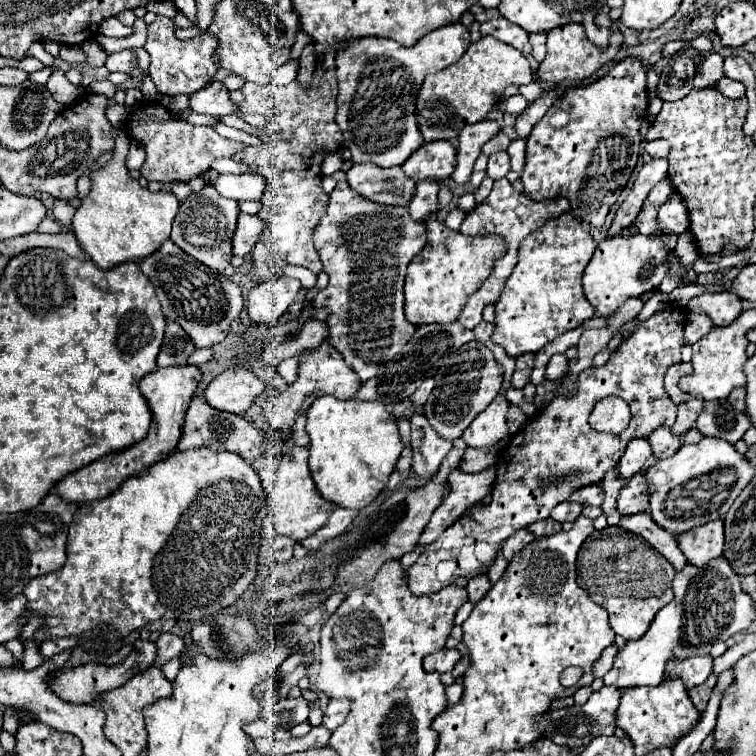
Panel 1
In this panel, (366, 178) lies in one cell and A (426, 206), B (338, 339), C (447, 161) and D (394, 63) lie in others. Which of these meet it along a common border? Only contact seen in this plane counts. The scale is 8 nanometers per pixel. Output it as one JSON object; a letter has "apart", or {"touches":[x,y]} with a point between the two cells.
{"A":{"touches":[414,194]},"B":{"touches":[371,199]},"C":{"touches":[408,175]},"D":{"touches":[377,164]}}

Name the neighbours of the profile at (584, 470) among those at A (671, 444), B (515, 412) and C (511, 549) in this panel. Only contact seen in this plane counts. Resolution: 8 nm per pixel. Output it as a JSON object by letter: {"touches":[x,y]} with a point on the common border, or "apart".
{"A":{"touches":[657,430]},"B":{"touches":[521,429]},"C":{"touches":[511,535]}}

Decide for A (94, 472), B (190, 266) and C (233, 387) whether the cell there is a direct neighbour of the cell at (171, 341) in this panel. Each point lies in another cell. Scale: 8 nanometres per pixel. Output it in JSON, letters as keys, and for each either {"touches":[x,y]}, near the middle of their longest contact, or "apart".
{"A":{"touches":[172,365]},"B":{"touches":[183,330]},"C":"apart"}

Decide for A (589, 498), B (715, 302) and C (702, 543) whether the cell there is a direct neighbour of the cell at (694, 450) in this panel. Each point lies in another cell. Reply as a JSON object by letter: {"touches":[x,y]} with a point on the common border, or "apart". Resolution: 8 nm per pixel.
{"A":"apart","B":"apart","C":{"touches":[699,525]}}

